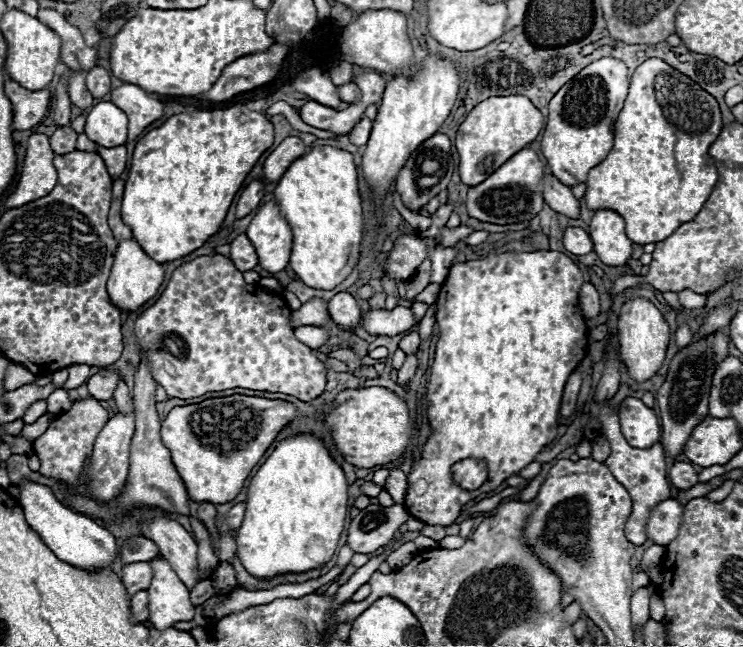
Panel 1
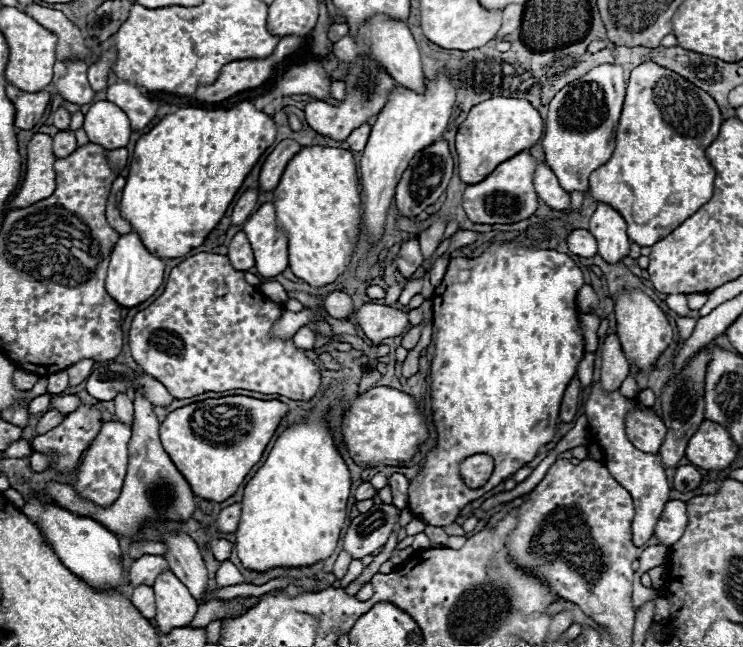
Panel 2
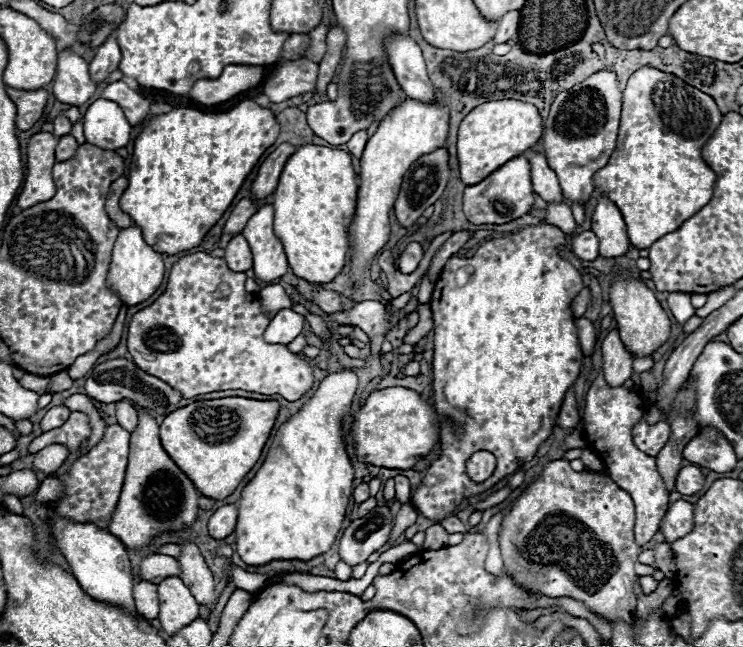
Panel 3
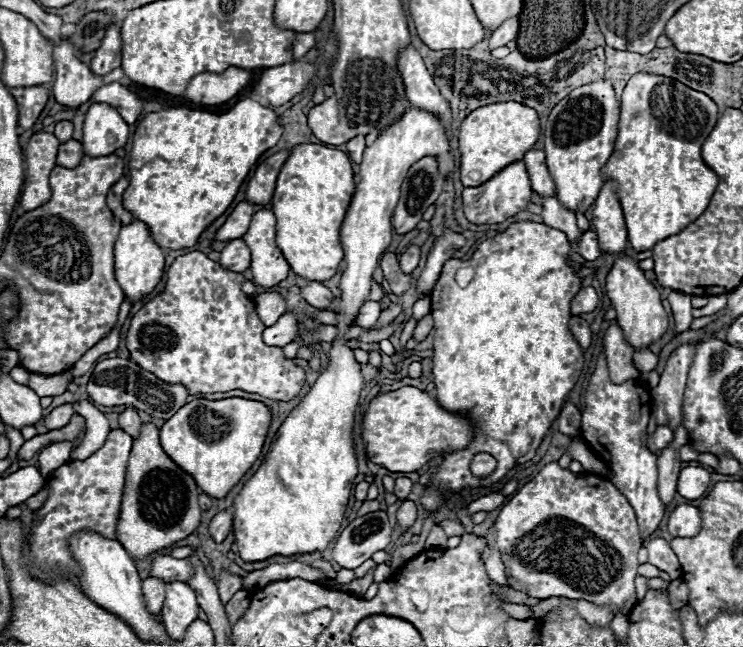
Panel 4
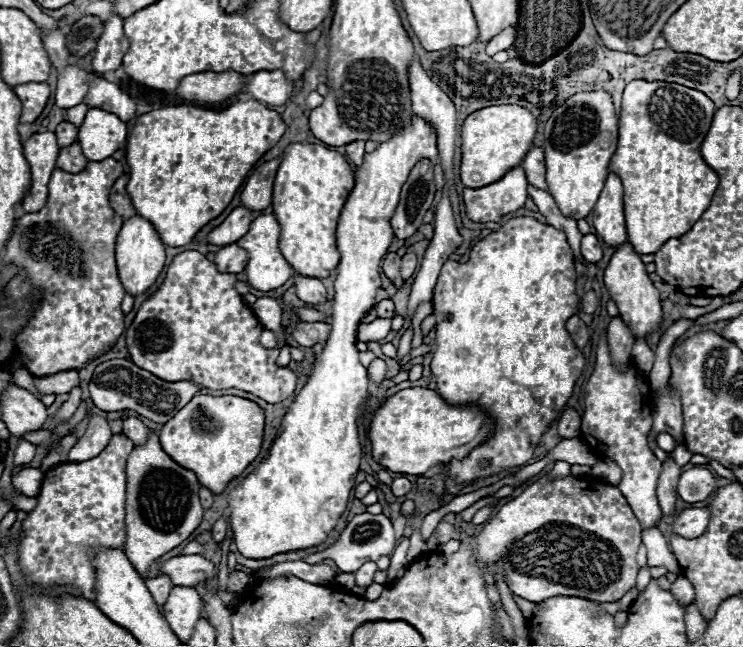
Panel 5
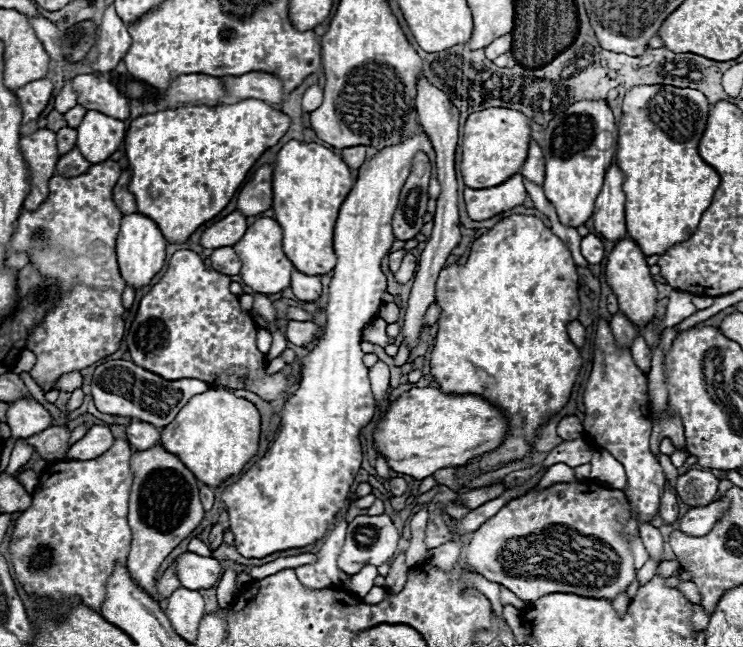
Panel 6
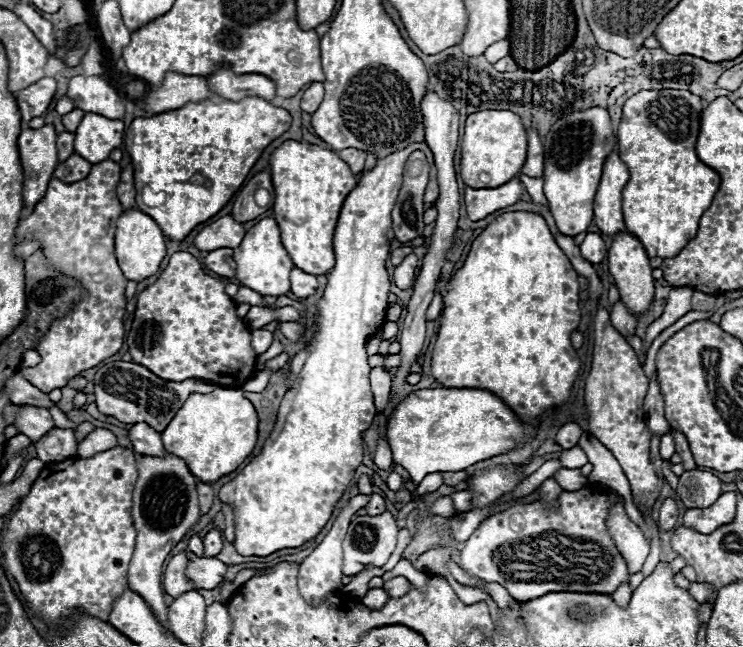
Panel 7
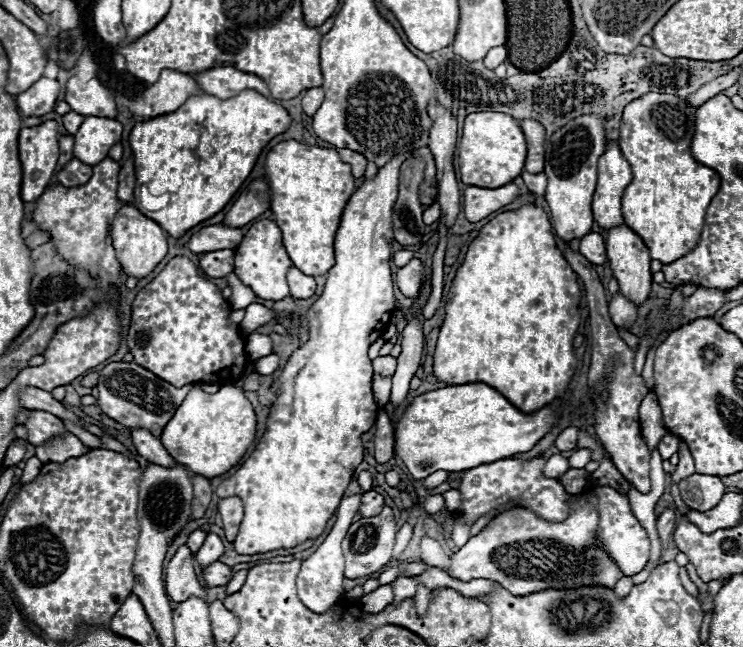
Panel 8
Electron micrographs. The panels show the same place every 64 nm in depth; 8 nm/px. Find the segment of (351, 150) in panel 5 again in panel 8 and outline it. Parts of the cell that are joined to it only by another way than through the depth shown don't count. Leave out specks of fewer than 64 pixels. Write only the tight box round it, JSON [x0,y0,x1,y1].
[338,148,368,178]

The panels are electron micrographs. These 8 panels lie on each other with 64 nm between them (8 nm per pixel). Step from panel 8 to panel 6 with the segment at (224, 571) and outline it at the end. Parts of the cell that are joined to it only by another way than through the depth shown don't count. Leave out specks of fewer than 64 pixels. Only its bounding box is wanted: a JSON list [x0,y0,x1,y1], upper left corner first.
[174,552,222,590]

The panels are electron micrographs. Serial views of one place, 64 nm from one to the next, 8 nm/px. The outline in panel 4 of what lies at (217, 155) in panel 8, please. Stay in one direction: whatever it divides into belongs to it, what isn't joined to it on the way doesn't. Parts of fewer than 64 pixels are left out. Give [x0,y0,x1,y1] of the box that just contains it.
[122,100,282,250]

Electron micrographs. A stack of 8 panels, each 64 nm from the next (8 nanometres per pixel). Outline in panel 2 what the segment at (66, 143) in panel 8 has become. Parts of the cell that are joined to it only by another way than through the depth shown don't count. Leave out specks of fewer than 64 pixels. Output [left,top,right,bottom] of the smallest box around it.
[54,108,70,130]

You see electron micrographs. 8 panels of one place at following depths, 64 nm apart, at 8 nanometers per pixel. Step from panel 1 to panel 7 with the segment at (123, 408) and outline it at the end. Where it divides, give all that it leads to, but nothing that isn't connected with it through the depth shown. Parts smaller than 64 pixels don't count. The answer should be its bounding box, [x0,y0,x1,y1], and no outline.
[128,422,166,456]

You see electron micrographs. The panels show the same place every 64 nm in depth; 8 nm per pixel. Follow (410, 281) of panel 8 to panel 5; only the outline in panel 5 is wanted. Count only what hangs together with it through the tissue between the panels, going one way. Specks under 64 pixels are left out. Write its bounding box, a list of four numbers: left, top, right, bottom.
[402,252,418,278]

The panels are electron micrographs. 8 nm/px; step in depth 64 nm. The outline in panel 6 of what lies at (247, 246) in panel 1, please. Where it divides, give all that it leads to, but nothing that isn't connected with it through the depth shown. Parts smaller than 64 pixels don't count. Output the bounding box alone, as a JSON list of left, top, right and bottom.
[210,246,242,276]

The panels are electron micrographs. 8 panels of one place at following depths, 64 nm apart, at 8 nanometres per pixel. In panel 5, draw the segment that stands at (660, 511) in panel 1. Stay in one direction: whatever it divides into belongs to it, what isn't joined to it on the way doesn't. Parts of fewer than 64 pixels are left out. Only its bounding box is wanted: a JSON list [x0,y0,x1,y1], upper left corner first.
[672,508,710,538]

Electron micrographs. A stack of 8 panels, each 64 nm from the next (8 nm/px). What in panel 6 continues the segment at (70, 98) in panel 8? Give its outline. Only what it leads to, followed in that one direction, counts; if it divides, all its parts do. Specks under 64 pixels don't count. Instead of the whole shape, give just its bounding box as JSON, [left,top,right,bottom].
[74,74,130,120]

